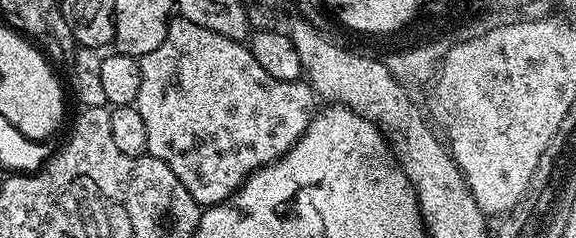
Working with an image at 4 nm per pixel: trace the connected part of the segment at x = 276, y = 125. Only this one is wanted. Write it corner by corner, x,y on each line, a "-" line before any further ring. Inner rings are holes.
182,18
168,23
165,42
142,56
139,65
141,90
137,107
145,122
147,152
165,162
201,206
227,200
251,173
280,160
292,144
299,141
301,134
305,134
307,123
317,112
317,97
310,84
302,79
273,78
273,74
253,58
246,43
230,40

